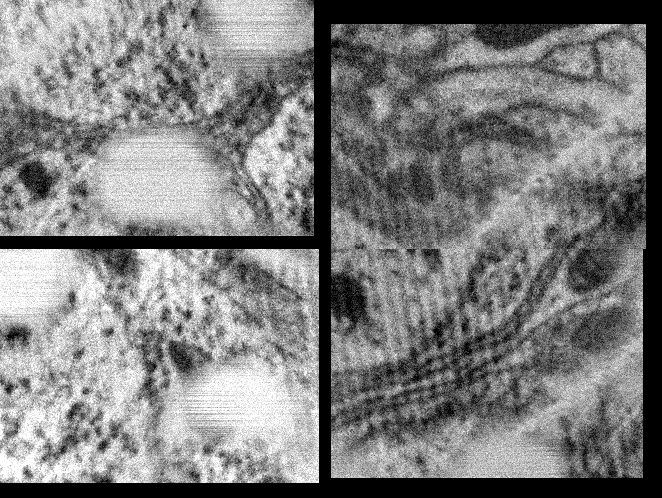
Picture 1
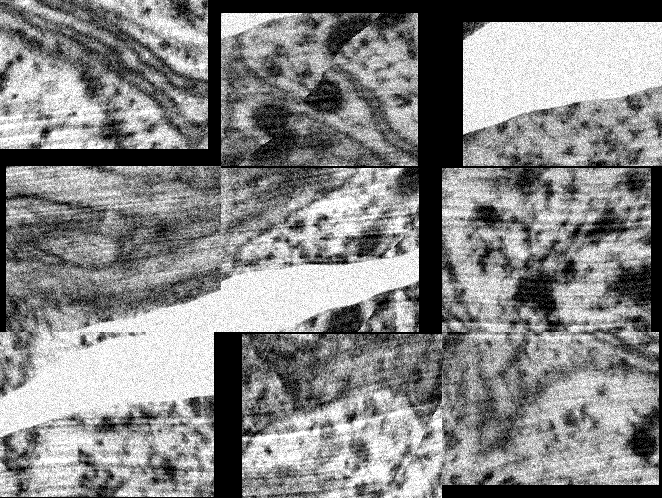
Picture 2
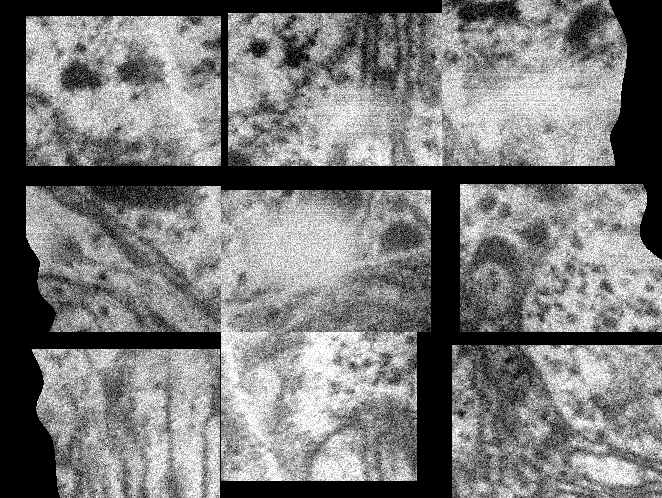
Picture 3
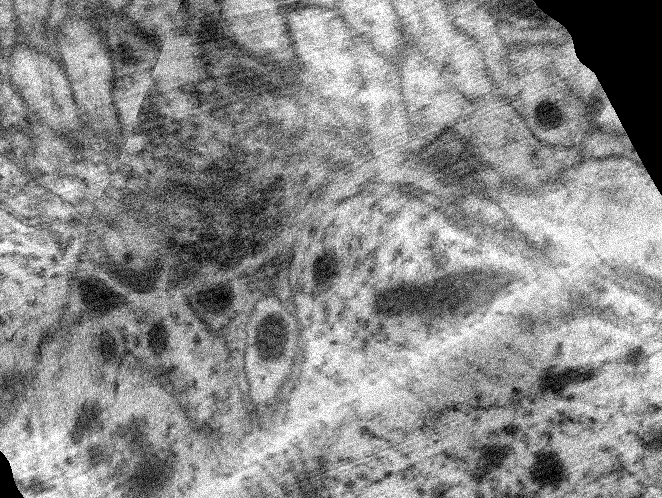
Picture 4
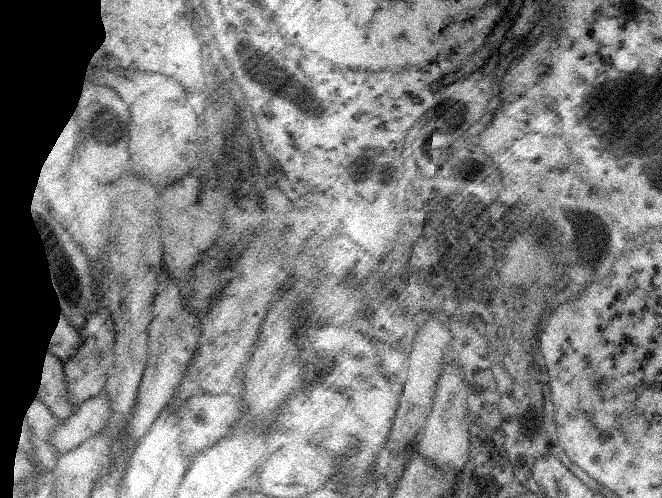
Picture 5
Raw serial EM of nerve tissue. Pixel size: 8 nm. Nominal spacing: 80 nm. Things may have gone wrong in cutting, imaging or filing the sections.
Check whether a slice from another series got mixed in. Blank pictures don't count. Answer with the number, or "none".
none

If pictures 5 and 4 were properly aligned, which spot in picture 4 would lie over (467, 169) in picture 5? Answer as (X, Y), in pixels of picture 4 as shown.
(223, 299)

